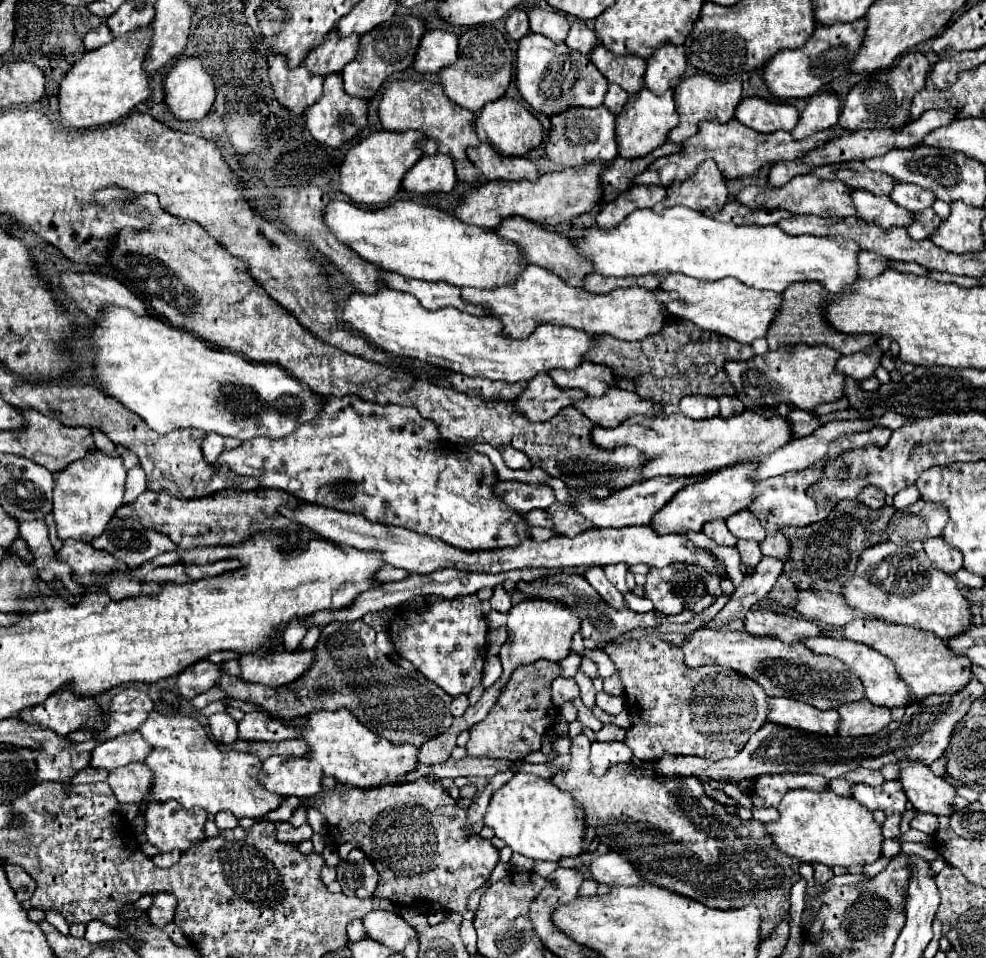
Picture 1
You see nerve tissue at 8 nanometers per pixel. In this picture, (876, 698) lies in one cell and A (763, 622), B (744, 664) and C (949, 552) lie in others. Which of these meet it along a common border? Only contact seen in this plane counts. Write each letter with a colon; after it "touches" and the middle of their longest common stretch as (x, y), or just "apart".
A: touches (813, 636)
B: touches (841, 661)
C: apart

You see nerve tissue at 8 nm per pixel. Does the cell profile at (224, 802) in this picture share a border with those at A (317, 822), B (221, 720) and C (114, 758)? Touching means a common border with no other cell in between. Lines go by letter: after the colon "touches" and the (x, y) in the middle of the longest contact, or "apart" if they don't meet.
A: apart
B: touches (210, 734)
C: touches (146, 742)

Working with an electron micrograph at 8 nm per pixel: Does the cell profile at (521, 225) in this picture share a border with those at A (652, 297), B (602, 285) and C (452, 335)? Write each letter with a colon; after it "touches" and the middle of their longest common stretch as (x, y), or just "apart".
A: touches (554, 274)
B: touches (585, 278)
C: apart

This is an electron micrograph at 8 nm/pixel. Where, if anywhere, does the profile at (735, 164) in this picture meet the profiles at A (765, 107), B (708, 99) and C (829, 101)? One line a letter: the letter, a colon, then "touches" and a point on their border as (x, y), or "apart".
A: touches (759, 131)
B: touches (700, 122)
C: touches (810, 135)

